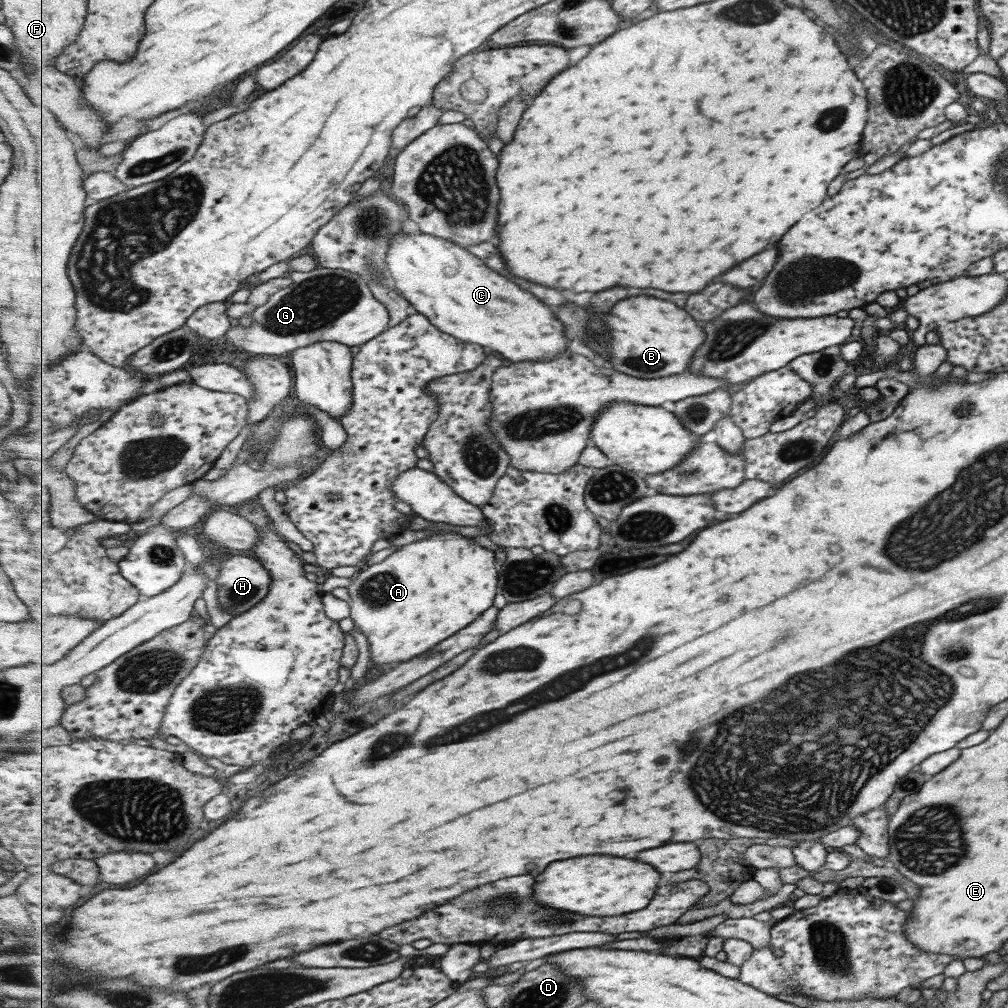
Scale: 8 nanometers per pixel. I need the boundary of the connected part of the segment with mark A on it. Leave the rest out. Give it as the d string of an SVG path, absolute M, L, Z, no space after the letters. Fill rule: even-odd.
M426 530L427 538L407 545L393 552L386 559L363 566L351 578L346 590L350 597L351 618L370 643L370 660L375 666L385 667L411 660L445 638L457 634L475 622L482 613L493 606L499 594L499 571L495 551L478 546L473 538L467 538L449 531Z

